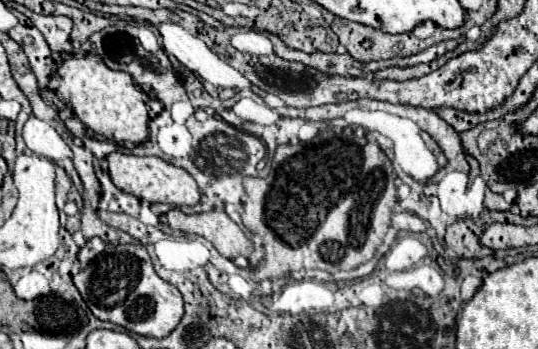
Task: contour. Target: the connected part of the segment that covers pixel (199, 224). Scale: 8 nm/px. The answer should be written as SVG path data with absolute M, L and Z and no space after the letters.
M173 208L167 212L167 224L173 230L207 238L225 258L235 258L239 254L249 256L253 252L251 240L225 212L213 210L201 214L183 214L179 208Z

